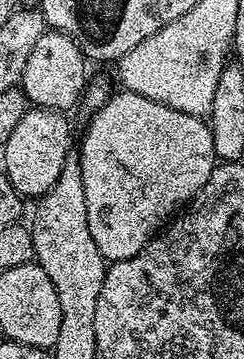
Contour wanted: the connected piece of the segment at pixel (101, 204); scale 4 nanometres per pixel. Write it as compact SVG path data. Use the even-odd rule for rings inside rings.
M128 92L114 93L92 115L85 139L81 142L79 157L83 168L83 192L87 192L87 224L100 254L110 263L130 259L145 246L151 230L169 214L175 204L197 190L205 175L210 174L219 159L211 140L209 123L204 117L176 111Z

